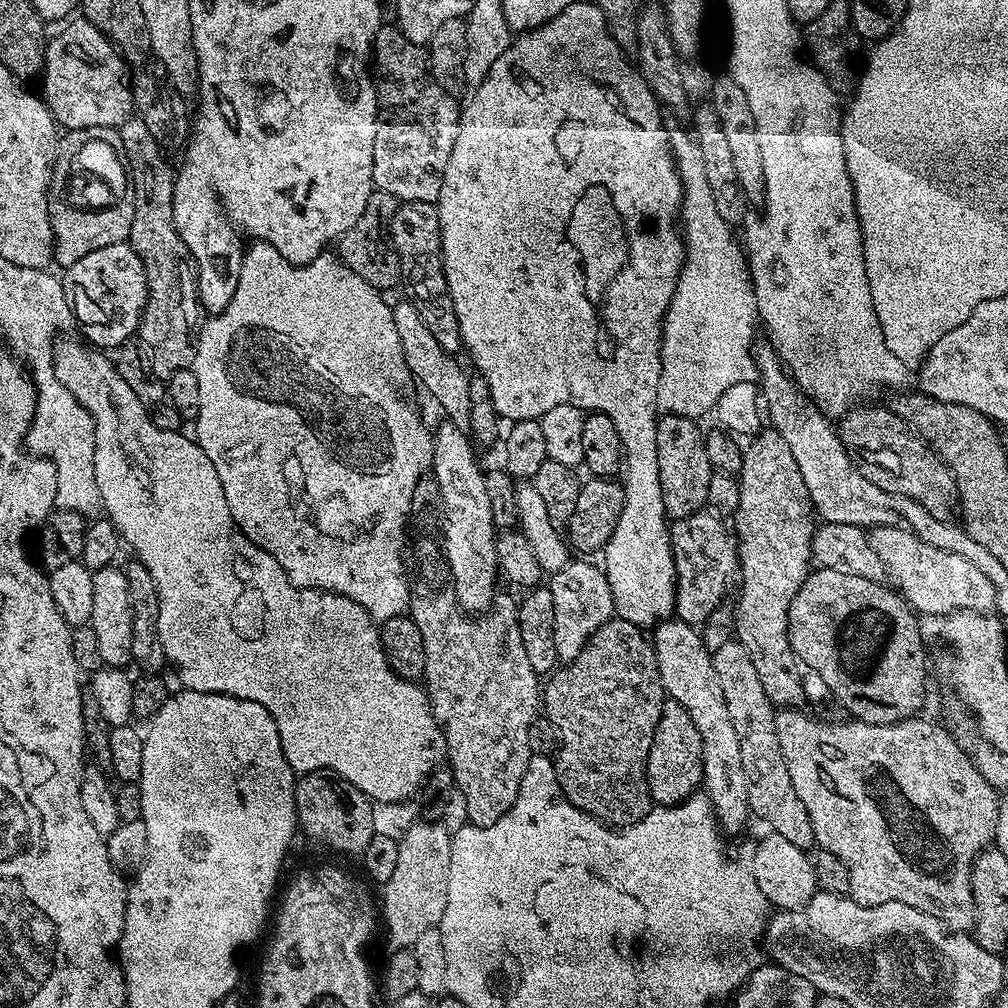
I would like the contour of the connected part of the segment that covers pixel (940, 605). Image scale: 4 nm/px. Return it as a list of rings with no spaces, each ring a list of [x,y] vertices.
[[[874,528],[870,539],[878,558],[882,558],[884,571],[890,577],[901,596],[917,613],[947,618],[953,612],[978,612],[988,614],[995,609],[994,586],[978,566],[974,566],[962,554],[949,554],[922,542],[907,528]]]

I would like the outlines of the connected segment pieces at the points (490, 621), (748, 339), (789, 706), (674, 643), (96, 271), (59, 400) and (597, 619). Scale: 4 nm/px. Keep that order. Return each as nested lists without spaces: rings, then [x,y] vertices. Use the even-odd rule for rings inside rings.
[[[497,603],[479,618],[471,615],[456,616],[452,628],[444,632],[423,632],[422,646],[426,646],[426,666],[423,687],[432,704],[432,712],[444,730],[448,746],[447,763],[455,780],[459,795],[464,795],[464,812],[478,828],[485,828],[502,818],[518,798],[522,774],[526,774],[534,748],[528,741],[528,723],[542,708],[542,684],[538,673],[530,666],[526,650],[522,647],[522,634],[518,630],[516,608]]]
[[[673,139],[671,141],[672,145],[672,154],[676,157],[676,167],[680,170],[680,181],[682,182],[682,186],[684,187],[684,201],[680,204],[680,218],[678,221],[679,227],[682,229],[682,235],[684,238],[684,269],[680,271],[680,277],[678,278],[678,282],[676,283],[676,289],[674,290],[674,294],[670,298],[670,302],[668,303],[667,310],[664,311],[664,323],[662,325],[662,343],[660,345],[660,361],[662,362],[662,374],[660,375],[660,385],[658,386],[658,398],[656,399],[657,409],[663,410],[665,413],[671,414],[673,416],[685,416],[686,418],[690,418],[691,420],[696,420],[697,418],[701,418],[700,416],[704,416],[713,411],[716,407],[716,403],[719,400],[719,396],[722,393],[729,389],[730,386],[737,385],[740,382],[753,382],[757,379],[757,372],[755,366],[755,358],[752,356],[752,350],[754,345],[754,338],[752,335],[755,334],[756,328],[758,332],[758,317],[756,314],[756,299],[754,298],[754,286],[752,285],[752,276],[748,273],[748,258],[745,252],[745,249],[742,247],[741,241],[739,239],[736,240],[732,237],[732,232],[734,232],[733,225],[727,224],[726,222],[722,222],[722,217],[718,214],[718,209],[714,206],[714,193],[710,190],[710,185],[708,185],[706,179],[706,170],[702,166],[702,154],[698,154],[698,146],[691,139],[688,140],[676,140]]]
[[[771,426],[761,427],[747,442],[749,444],[744,448],[744,465],[738,477],[740,497],[734,517],[738,584],[740,580],[740,597],[736,600],[736,608],[734,607],[734,636],[750,653],[768,701],[780,710],[796,710],[803,705],[800,703],[804,700],[804,680],[800,677],[801,665],[790,646],[788,611],[794,594],[798,594],[802,582],[813,567],[812,534],[818,524],[814,519],[814,509],[802,473],[798,470],[797,462],[794,462],[789,445],[778,430]]]
[[[669,618],[656,625],[654,629],[654,647],[658,674],[662,678],[662,686],[667,699],[676,700],[698,730],[698,738],[702,738],[702,762],[704,763],[703,791],[712,803],[716,822],[721,833],[740,832],[750,821],[748,806],[748,787],[746,786],[746,770],[742,770],[742,748],[738,746],[738,734],[734,731],[734,722],[730,719],[730,710],[726,706],[726,698],[722,695],[722,682],[718,682],[718,674],[712,665],[712,652],[704,637],[693,625],[682,622],[678,618]]]
[[[131,244],[102,246],[102,250],[86,254],[86,258],[78,258],[78,262],[63,269],[62,283],[67,307],[72,307],[84,331],[83,339],[89,345],[100,350],[115,350],[137,335],[140,315],[148,301],[148,283],[142,258],[138,258]]]
[[[57,377],[46,382],[40,380],[39,386],[38,380],[31,382],[36,391],[36,409],[28,427],[27,451],[47,458],[54,466],[58,478],[56,508],[91,517],[91,512],[101,507],[98,482],[94,478],[94,422],[74,394],[66,386],[58,386]]]
[[[591,559],[569,560],[562,570],[551,573],[549,580],[552,581],[546,584],[554,598],[554,646],[560,662],[578,658],[589,638],[614,616],[610,582],[606,582],[606,574],[599,563],[591,564],[588,560]]]

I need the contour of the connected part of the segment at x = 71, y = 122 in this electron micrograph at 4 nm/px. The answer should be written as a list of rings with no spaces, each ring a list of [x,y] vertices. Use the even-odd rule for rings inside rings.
[[[72,18],[64,26],[44,46],[42,99],[52,111],[53,120],[64,130],[119,129],[134,112],[132,89],[126,83],[126,64],[120,51],[89,20]]]

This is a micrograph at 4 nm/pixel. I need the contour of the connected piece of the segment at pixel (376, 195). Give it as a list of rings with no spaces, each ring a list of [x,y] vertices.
[[[379,190],[373,191],[372,197],[366,202],[366,210],[362,210],[362,218],[358,218],[358,222],[354,222],[354,226],[350,226],[350,230],[341,234],[338,241],[339,259],[354,274],[358,274],[358,278],[362,278],[378,290],[399,289],[402,284],[400,259],[388,238],[388,227],[394,218],[397,207],[398,202],[394,198],[394,194],[386,194]]]

